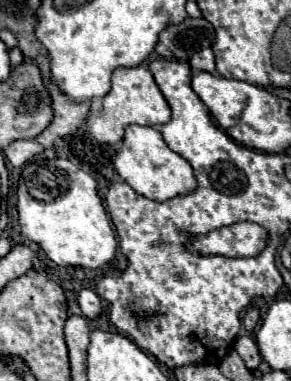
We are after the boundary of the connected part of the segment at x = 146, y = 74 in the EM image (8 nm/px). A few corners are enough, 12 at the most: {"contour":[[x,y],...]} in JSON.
{"contour":[[146,66],[118,68],[88,132],[116,144],[130,124],[162,126],[170,106]]}

